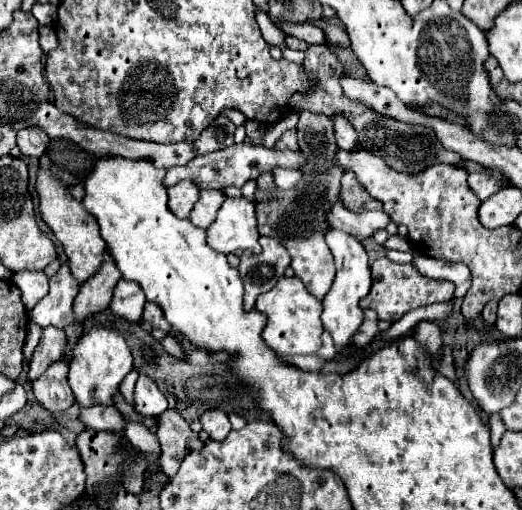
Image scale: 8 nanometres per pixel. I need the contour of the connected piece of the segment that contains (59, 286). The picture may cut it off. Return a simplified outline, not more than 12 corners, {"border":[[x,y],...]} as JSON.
{"border":[[69,264],[49,280],[49,294],[31,310],[41,328],[73,324],[79,284]]}

